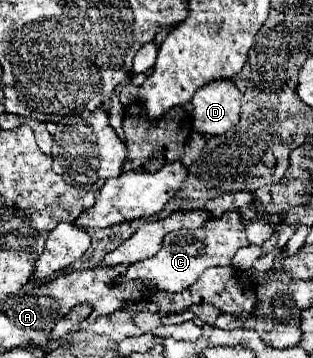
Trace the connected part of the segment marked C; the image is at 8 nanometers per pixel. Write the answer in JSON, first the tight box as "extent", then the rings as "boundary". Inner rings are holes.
{"extent":[123,209,249,293],"boundary":[[[237,209],[227,211],[223,217],[209,219],[199,229],[179,229],[179,231],[173,231],[171,235],[167,235],[161,251],[145,261],[131,265],[127,269],[127,273],[123,275],[123,281],[133,281],[133,279],[151,281],[163,291],[181,293],[187,287],[191,287],[207,267],[231,265],[231,259],[235,257],[237,249],[247,247],[247,245],[249,245],[249,239],[245,235],[241,213]]]}

